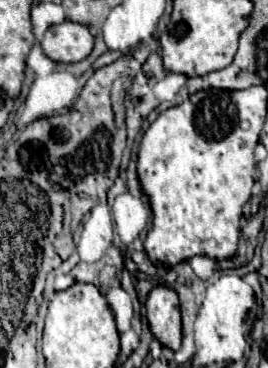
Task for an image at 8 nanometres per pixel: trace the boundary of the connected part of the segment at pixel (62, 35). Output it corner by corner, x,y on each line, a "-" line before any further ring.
65,20
47,30
41,48
55,62
79,62
91,54
93,34
87,26

